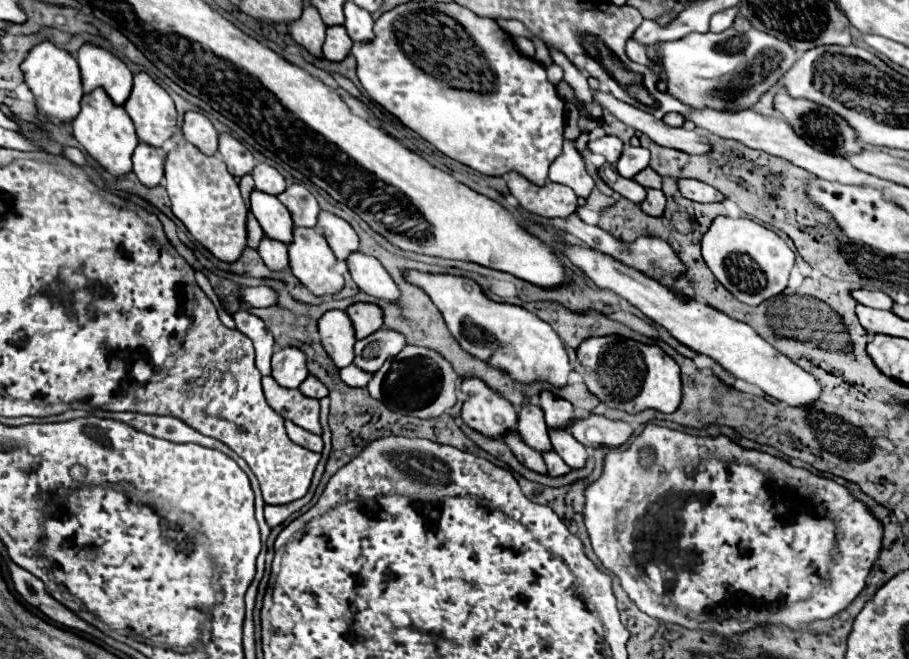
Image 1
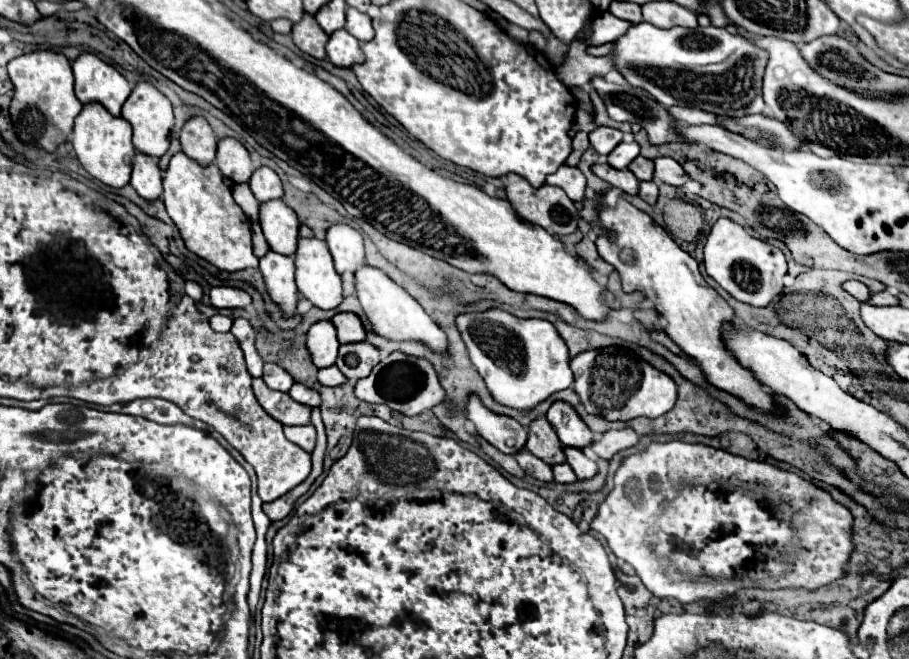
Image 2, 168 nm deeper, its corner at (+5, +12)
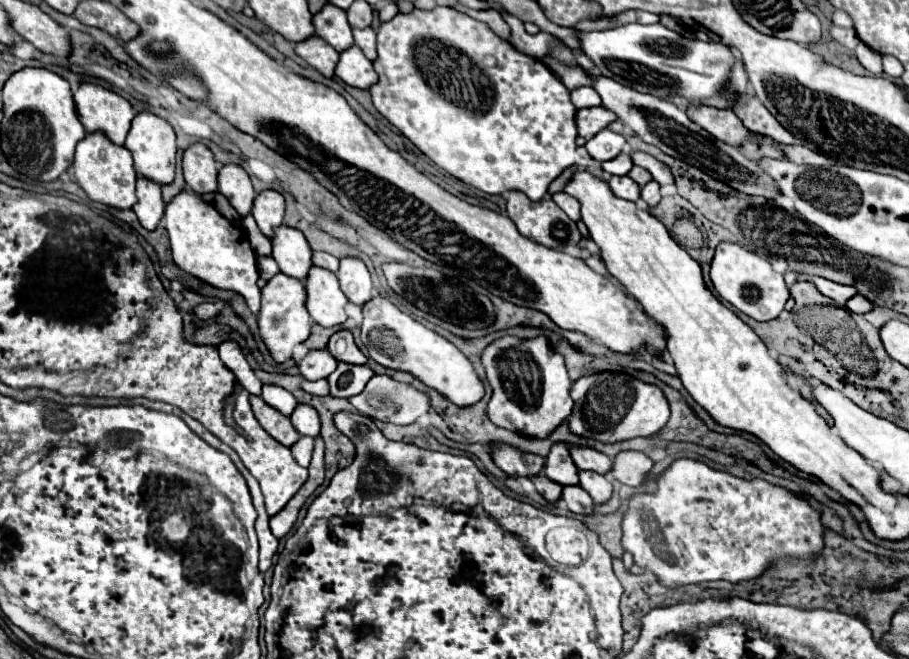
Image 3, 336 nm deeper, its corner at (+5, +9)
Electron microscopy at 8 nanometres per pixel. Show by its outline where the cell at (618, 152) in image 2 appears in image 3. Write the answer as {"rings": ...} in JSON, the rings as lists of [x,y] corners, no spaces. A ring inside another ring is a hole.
{"rings":[[[622,153],[622,155],[618,155],[616,159],[610,159],[610,161],[604,161],[602,163],[602,169],[606,171],[606,173],[610,173],[610,175],[628,175],[628,171],[632,169],[632,161],[630,161],[630,155],[626,155],[626,153]]]}

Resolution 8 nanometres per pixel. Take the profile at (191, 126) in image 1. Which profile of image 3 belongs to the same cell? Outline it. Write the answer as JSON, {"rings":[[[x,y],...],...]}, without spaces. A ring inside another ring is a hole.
{"rings":[[[202,143],[190,145],[184,151],[182,169],[184,169],[186,187],[190,191],[204,195],[204,193],[214,193],[218,189],[218,183],[216,183],[218,163],[214,161],[214,155],[206,145]]]}

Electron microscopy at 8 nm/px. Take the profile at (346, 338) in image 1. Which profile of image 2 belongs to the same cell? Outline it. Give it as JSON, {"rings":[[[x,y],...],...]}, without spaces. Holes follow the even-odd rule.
{"rings":[[[318,320],[316,324],[312,324],[306,334],[306,346],[318,368],[332,366],[332,362],[336,362],[338,358],[338,346],[340,346],[334,324],[330,320]]]}

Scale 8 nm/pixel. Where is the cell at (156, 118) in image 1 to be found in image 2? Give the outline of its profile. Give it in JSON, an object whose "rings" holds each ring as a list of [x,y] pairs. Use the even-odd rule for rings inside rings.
{"rings":[[[142,80],[134,86],[132,94],[128,96],[128,100],[122,106],[122,116],[130,122],[130,126],[134,130],[134,148],[138,152],[160,158],[168,150],[168,146],[170,146],[168,138],[170,138],[170,132],[172,132],[172,126],[174,126],[172,104],[152,82]]]}

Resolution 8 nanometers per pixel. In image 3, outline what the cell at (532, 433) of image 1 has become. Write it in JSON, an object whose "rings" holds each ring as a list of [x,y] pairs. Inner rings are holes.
{"rings":[[[556,443],[556,447],[552,447],[548,459],[546,459],[546,467],[544,473],[550,481],[568,487],[568,485],[580,485],[578,479],[578,467],[574,465],[568,449],[562,443]]]}

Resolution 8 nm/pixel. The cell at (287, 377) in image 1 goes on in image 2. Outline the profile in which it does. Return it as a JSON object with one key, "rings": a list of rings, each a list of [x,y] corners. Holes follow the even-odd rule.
{"rings":[[[276,362],[264,364],[264,376],[262,378],[272,390],[280,390],[280,392],[288,392],[288,388],[294,384],[294,378]]]}

